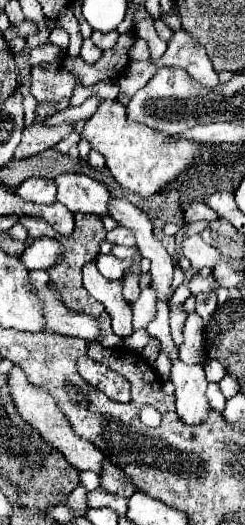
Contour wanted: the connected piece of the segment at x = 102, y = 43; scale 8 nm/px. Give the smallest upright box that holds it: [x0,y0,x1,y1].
[91,31,119,49]

